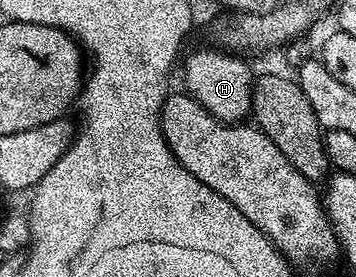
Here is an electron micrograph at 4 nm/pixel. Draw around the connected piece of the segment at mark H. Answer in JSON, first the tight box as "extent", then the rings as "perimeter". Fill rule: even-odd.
{"extent":[182,48,256,124],"perimeter":[[[221,48],[214,50],[194,50],[186,58],[182,66],[182,74],[186,77],[185,93],[195,98],[212,116],[222,122],[242,124],[251,117],[256,74],[250,71],[245,57]]]}

